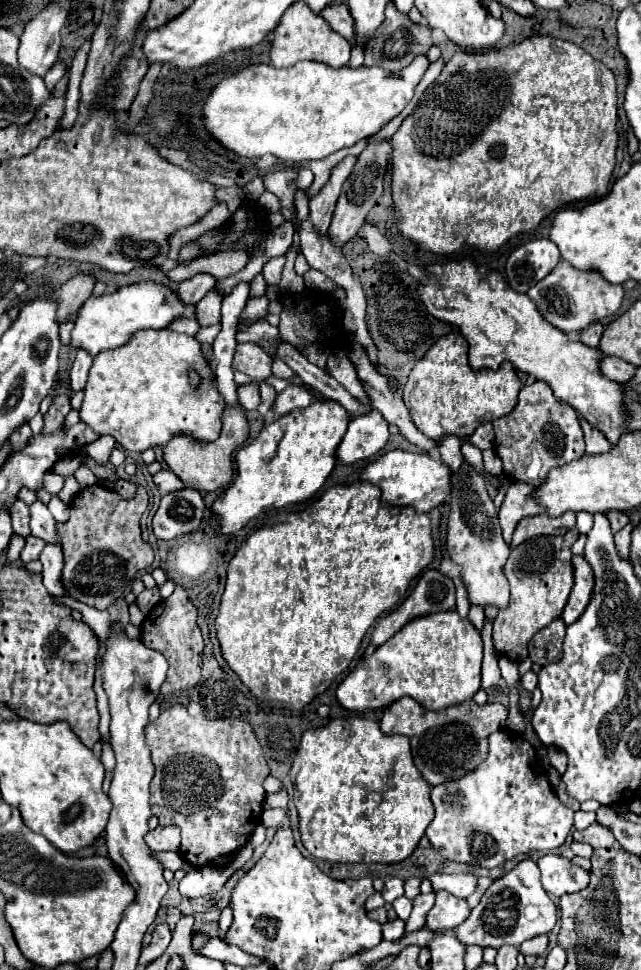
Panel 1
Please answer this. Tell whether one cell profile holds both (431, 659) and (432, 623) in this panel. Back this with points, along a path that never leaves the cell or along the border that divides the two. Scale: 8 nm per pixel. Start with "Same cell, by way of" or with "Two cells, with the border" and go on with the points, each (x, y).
Same cell, by way of (435, 641)

